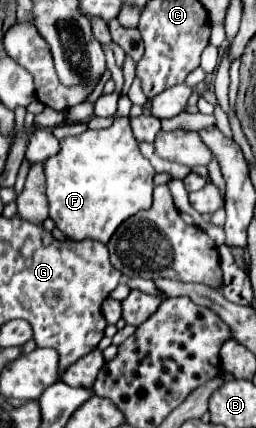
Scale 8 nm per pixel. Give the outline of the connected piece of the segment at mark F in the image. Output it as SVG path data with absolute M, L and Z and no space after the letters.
M118 118L110 128L104 130L86 130L78 136L68 136L60 140L60 152L44 160L46 174L46 198L50 206L50 218L56 228L62 230L70 240L100 240L108 242L114 230L138 210L150 208L152 190L154 190L154 168L140 154L138 144L130 132L128 118Z

